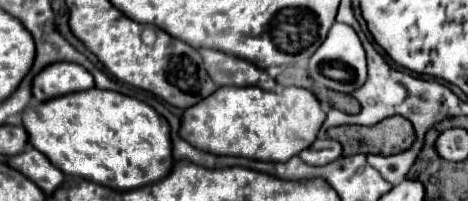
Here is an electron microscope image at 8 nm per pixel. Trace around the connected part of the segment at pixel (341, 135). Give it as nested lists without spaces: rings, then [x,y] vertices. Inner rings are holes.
[[[400,115],[384,119],[372,127],[332,127],[328,137],[342,143],[344,155],[376,153],[396,155],[406,151],[414,143],[414,127]]]

